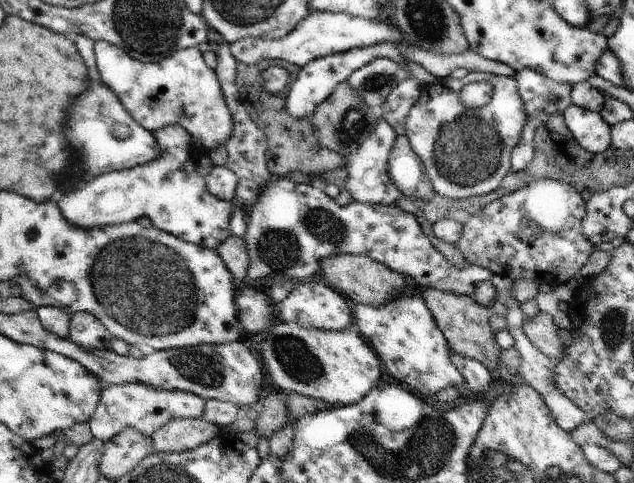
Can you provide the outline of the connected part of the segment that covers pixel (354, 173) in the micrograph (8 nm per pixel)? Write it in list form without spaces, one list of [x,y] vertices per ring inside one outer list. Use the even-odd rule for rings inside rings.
[[[379,117],[378,125],[372,135],[352,154],[348,163],[349,178],[343,188],[352,195],[353,201],[358,203],[372,203],[372,205],[394,205],[402,197],[402,193],[396,188],[391,177],[388,175],[388,158],[397,133],[392,126],[382,117]]]

